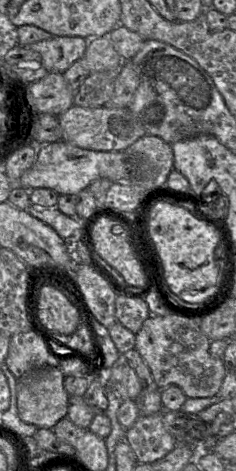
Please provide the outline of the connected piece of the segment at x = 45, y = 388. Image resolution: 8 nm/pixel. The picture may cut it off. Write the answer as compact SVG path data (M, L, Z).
M44 366L17 378L17 408L22 421L38 428L52 429L67 416L69 395L63 385L64 377L59 366Z

